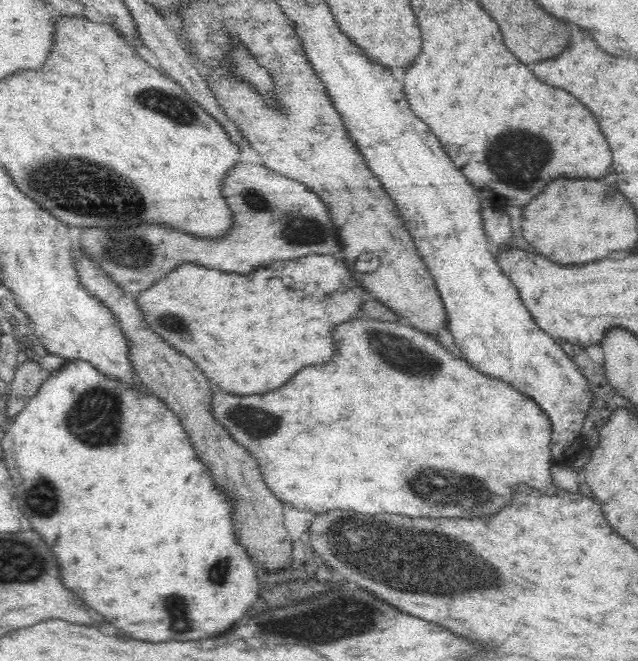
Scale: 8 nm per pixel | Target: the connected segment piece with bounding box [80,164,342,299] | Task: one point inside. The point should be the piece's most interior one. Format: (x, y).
(276, 218)

